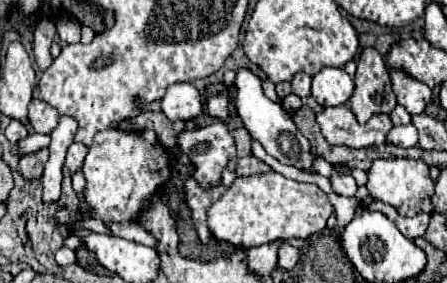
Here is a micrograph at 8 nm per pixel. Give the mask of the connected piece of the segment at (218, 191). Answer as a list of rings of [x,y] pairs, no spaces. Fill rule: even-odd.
[[[194,179],[186,181],[186,201],[192,209],[192,217],[194,217],[194,227],[200,235],[202,243],[208,243],[212,239],[210,229],[206,227],[206,211],[210,207],[210,203],[216,203],[222,197],[224,187],[212,187],[212,189],[200,189],[198,183]]]

